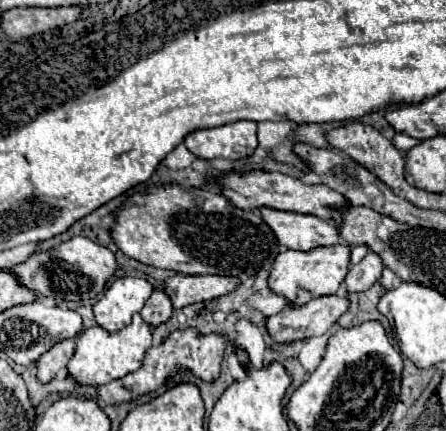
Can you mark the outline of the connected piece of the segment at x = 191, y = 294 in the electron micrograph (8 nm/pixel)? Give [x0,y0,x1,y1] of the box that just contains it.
[163,274,239,308]

